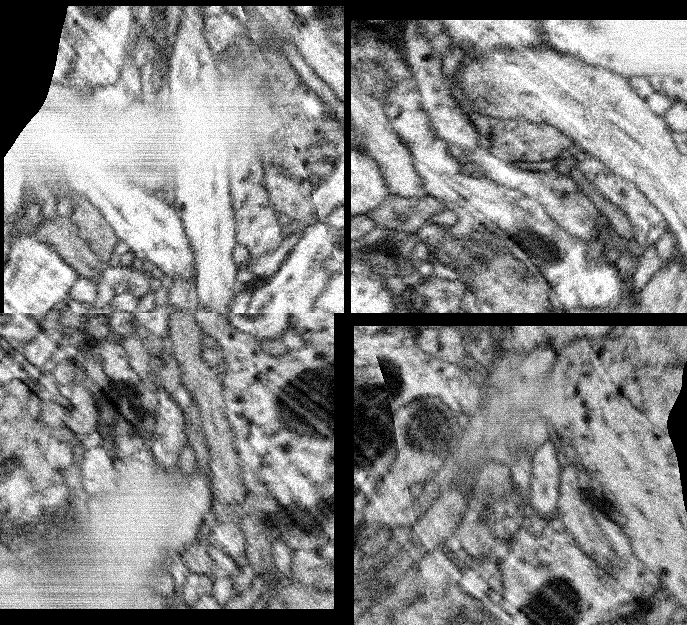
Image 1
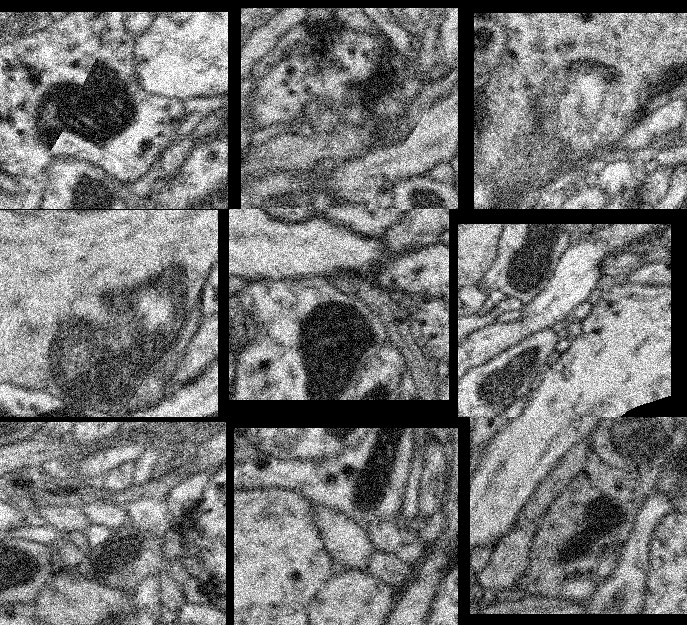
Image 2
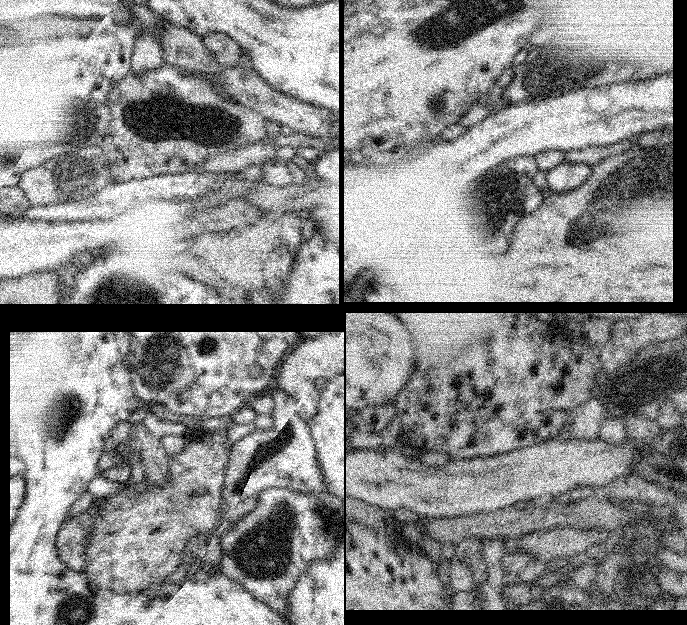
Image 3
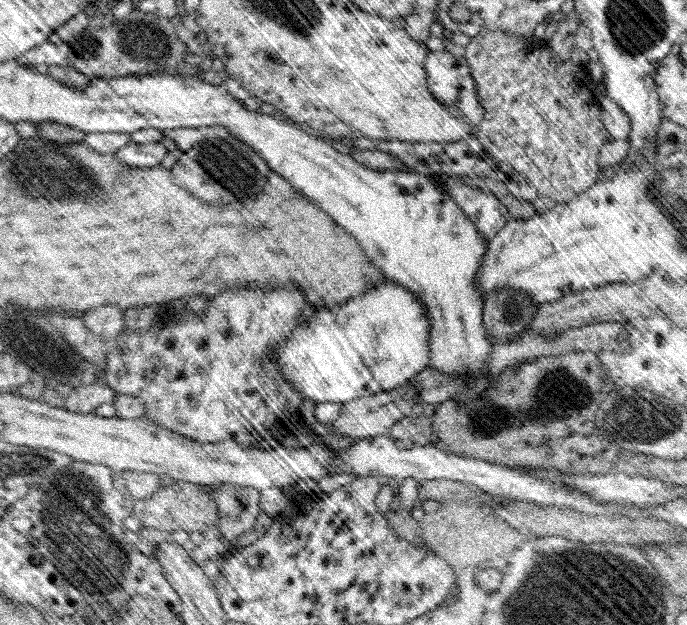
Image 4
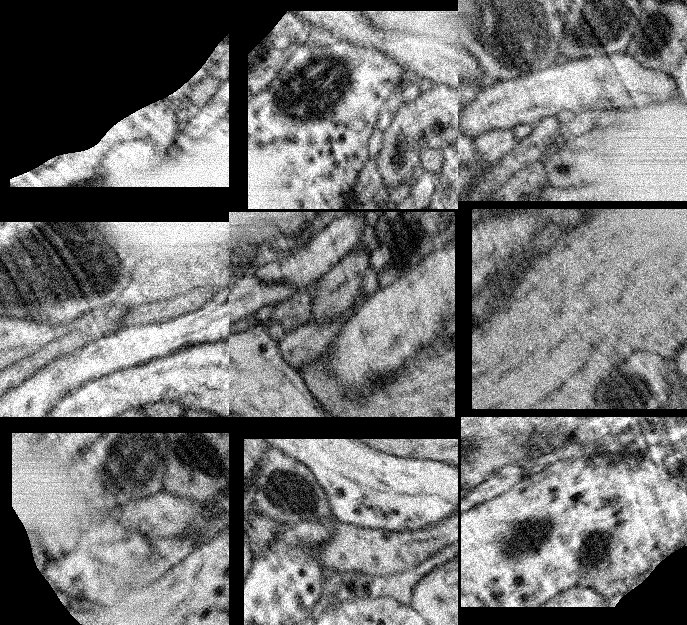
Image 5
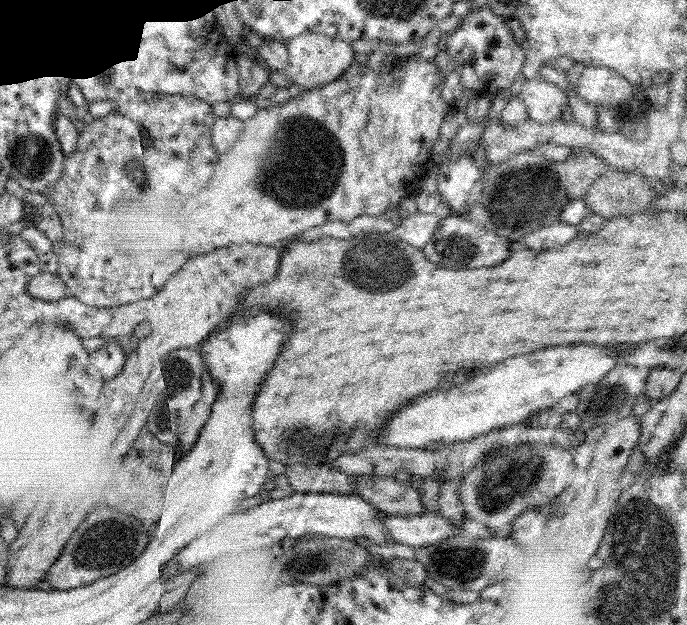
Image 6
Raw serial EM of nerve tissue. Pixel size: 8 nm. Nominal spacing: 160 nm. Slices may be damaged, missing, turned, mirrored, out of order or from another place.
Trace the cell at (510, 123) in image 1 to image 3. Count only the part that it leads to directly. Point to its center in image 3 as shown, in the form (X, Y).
(140, 531)

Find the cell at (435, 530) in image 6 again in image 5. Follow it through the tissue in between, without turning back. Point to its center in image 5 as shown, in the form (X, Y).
(304, 267)

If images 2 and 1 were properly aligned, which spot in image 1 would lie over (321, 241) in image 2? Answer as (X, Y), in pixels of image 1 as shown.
(392, 203)

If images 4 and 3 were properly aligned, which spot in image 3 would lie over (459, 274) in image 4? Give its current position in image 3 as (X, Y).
(252, 4)

